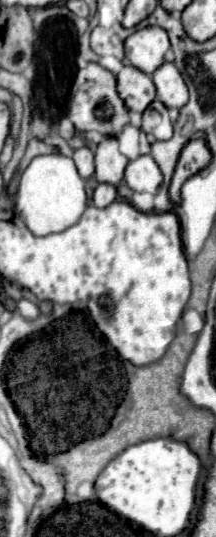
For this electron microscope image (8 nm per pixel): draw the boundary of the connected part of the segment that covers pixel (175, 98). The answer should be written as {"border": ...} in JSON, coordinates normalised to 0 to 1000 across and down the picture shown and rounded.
{"border":[[[755,117],[745,128],[708,136],[708,151],[727,162],[727,184],[782,203],[838,203],[875,188],[866,158],[801,117]]]}

